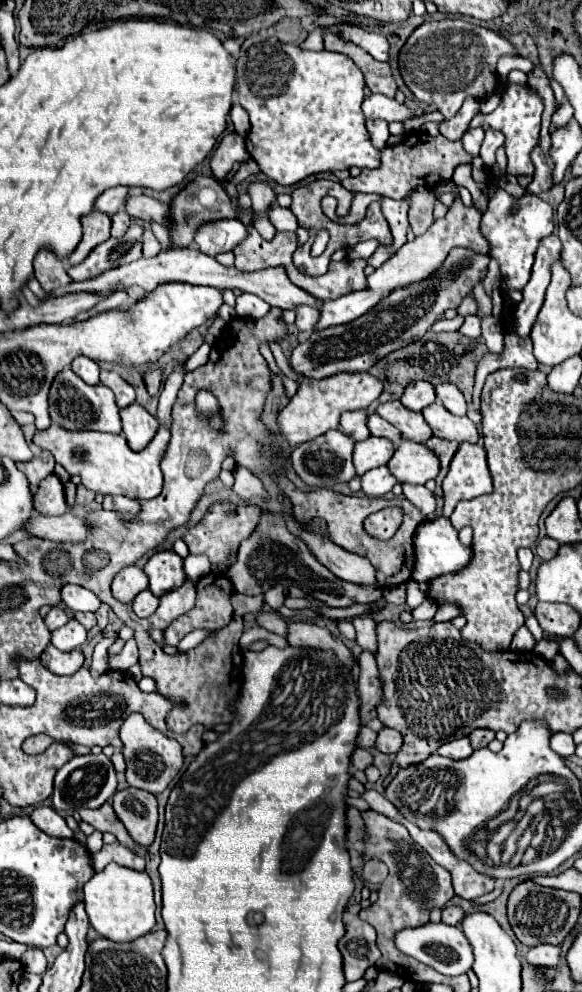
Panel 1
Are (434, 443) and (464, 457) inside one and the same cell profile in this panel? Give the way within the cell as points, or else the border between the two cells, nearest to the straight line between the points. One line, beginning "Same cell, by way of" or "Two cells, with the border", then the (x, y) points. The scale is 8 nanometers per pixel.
Two cells, with the border (443, 497), (443, 480), (445, 479), (445, 476), (447, 476), (447, 472), (449, 472), (451, 460), (453, 459), (455, 452), (458, 450), (460, 443)

